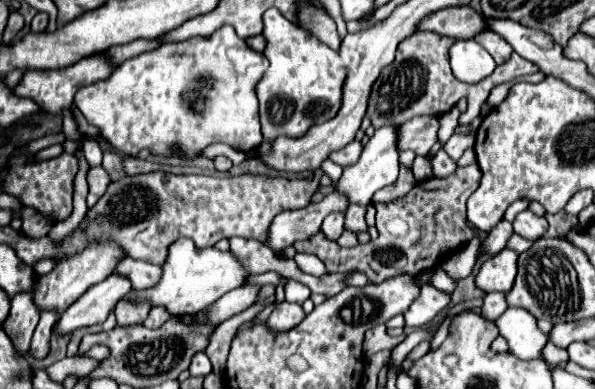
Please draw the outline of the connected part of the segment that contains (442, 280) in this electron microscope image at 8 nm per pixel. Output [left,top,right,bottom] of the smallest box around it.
[430,269,456,293]

